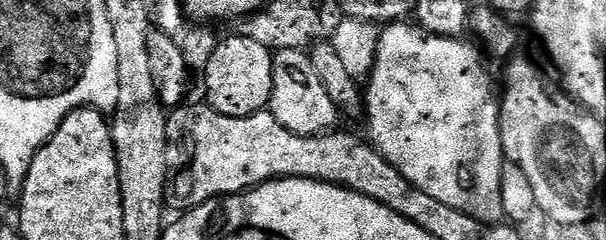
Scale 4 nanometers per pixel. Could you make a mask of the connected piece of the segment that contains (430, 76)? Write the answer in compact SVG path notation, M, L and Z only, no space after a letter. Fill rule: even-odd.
M406 20L393 23L394 42L386 42L382 36L377 40L373 68L364 86L365 137L374 150L393 162L411 184L440 200L440 204L448 204L448 208L459 210L477 222L497 223L503 217L500 176L504 155L498 127L500 102L482 67L483 51L462 38L441 38L417 24L409 26L408 23Z

